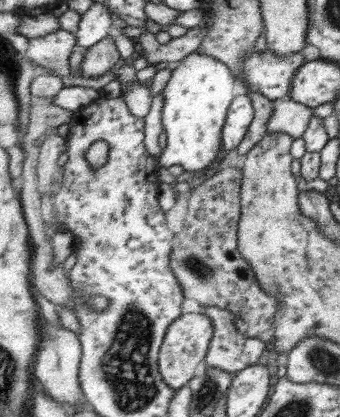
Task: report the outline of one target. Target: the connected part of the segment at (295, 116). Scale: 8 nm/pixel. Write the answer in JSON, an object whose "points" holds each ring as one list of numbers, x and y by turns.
{"points":[[275,99,273,104,275,111,269,119,267,133,285,132,295,139,303,137,311,123,313,108,303,107,301,103,291,99]]}

